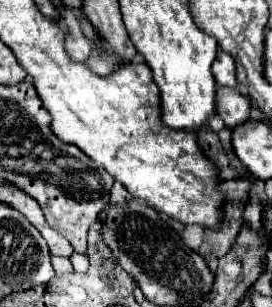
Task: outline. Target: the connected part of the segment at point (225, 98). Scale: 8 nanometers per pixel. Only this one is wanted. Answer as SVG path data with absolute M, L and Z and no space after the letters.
M218 86L218 116L224 120L226 128L236 128L250 118L250 100L236 88L226 90Z

